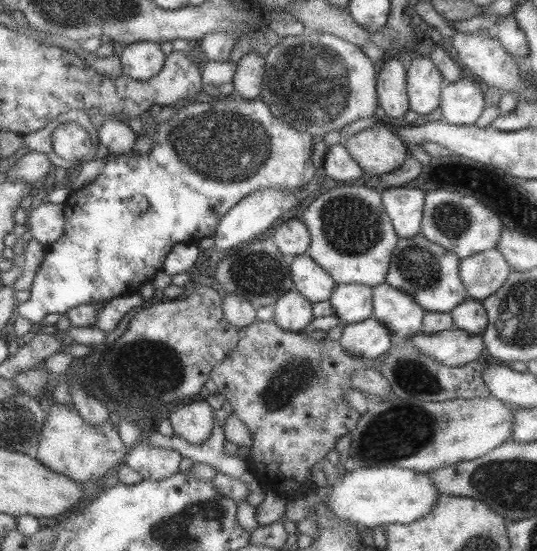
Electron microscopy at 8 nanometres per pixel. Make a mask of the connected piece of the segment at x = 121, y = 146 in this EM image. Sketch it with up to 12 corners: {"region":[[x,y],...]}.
{"region":[[127,121],[103,122],[98,142],[108,155],[134,154],[136,133]]}

